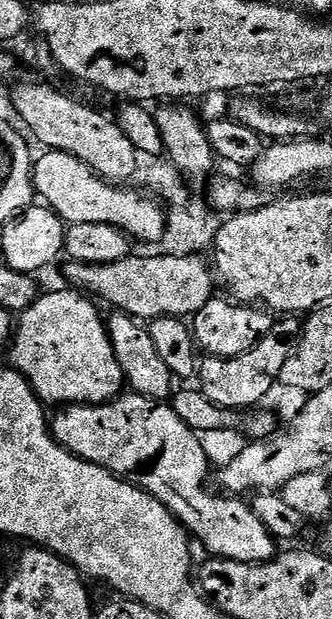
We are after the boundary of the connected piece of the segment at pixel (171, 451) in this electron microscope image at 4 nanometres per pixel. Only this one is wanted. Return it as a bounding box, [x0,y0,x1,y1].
[51,394,279,564]

